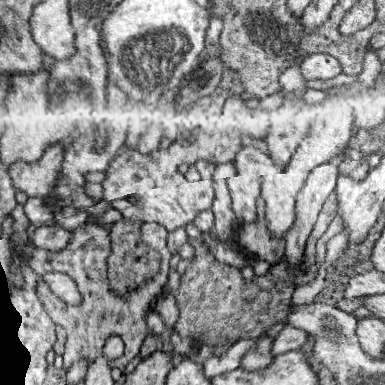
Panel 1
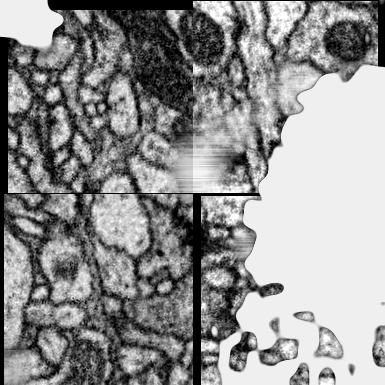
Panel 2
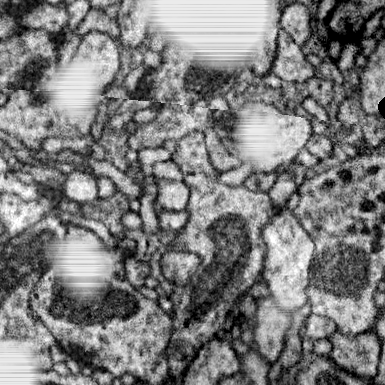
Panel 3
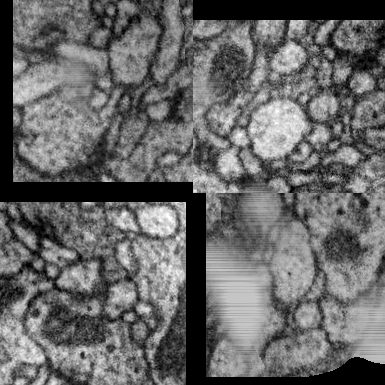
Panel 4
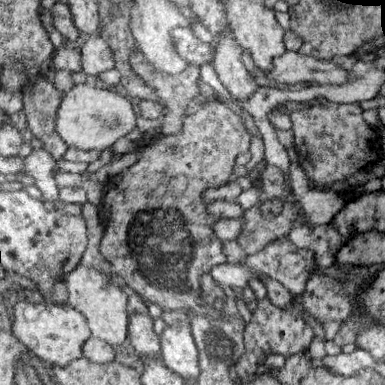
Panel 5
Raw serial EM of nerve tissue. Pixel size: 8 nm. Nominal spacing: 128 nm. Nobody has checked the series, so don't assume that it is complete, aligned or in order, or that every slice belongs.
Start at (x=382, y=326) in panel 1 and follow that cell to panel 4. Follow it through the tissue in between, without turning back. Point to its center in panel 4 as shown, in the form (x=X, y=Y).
(x=353, y=209)

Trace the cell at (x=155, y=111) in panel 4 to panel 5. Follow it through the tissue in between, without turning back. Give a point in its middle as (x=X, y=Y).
(x=333, y=143)

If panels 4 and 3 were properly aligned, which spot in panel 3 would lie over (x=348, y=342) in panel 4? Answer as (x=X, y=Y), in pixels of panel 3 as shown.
(x=350, y=367)

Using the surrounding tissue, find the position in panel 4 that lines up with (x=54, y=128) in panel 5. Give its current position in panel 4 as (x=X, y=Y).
(x=319, y=128)

